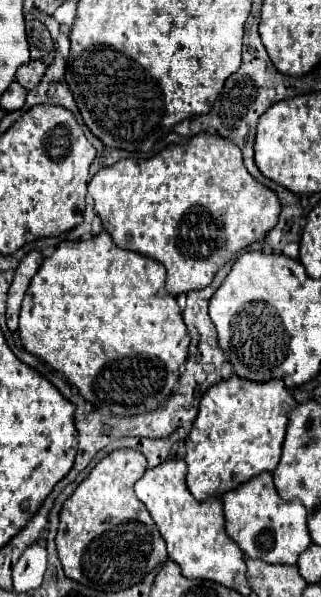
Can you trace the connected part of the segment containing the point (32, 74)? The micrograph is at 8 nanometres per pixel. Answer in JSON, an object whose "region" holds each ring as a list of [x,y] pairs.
{"region":[[[30,60],[28,64],[22,64],[16,72],[16,82],[26,86],[28,90],[32,90],[44,76],[46,72],[46,64],[44,62],[38,62],[38,60]]]}

